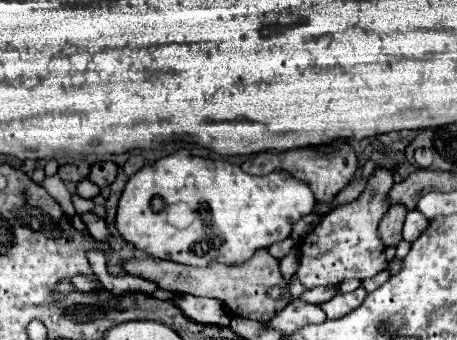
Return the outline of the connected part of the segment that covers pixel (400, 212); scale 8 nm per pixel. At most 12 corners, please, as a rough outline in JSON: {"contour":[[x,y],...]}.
{"contour":[[392,204],[378,230],[386,246],[400,242],[408,210]]}

